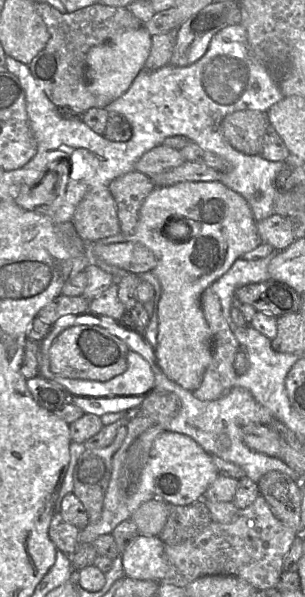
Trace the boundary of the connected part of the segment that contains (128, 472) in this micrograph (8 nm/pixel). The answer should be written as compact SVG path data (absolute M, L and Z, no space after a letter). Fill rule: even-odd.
M154 392L144 398L135 414L126 423L126 437L112 459L112 471L107 491L104 496L101 516L95 523L88 523L79 531L78 542L91 544L100 535L111 533L122 521L129 519L134 511L144 502L155 496L153 472L148 464L148 457L157 436L167 430L167 426L180 411L181 402L173 394Z

